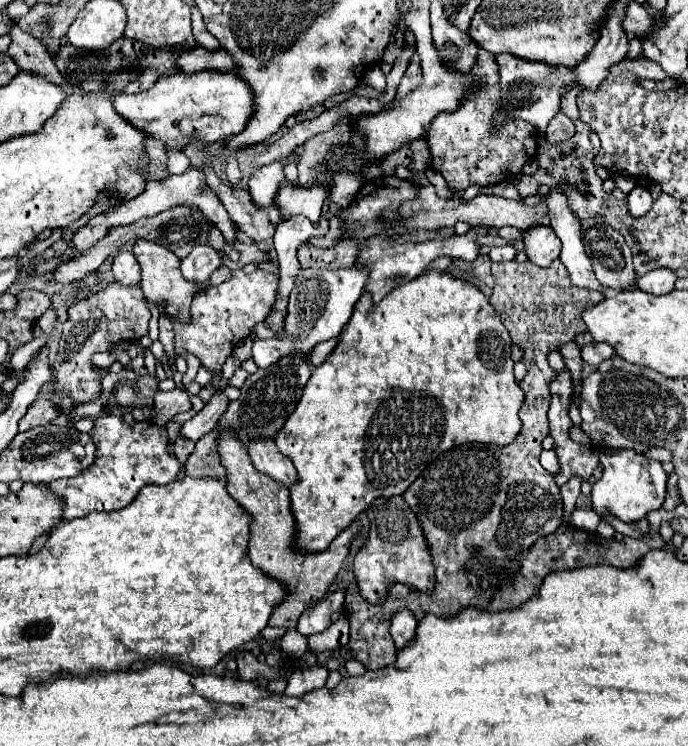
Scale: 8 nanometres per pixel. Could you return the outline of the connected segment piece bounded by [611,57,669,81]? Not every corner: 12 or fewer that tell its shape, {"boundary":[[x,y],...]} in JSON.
{"boundary":[[645,57],[619,61],[611,67],[613,75],[623,71],[641,79],[663,81],[669,77],[657,63]]}

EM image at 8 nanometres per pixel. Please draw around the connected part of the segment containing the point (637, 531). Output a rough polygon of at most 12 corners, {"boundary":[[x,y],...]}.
{"boundary":[[607,515],[617,533],[633,537],[645,537],[649,533],[647,519],[637,523],[623,521]]}

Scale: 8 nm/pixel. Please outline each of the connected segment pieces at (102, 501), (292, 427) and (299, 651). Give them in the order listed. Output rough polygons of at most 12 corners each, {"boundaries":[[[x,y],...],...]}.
{"boundaries":[[[101,415],[97,461],[47,485],[61,519],[127,507],[175,481],[165,425]],[[431,271],[361,295],[275,437],[299,553],[521,431],[511,337]],[[287,631],[281,649],[289,657],[307,651],[307,639],[299,631]]]}

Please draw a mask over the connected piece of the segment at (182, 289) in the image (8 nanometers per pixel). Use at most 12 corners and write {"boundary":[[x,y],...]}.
{"boundary":[[137,239],[147,305],[189,323],[195,283],[169,249]]}

